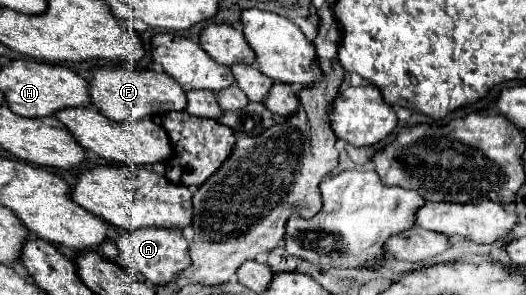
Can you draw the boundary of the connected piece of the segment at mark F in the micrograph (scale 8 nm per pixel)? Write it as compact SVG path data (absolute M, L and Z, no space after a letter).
M101 67L93 69L91 81L91 103L111 121L141 121L167 111L185 111L187 97L181 85L167 73L155 71L129 71L123 67Z

